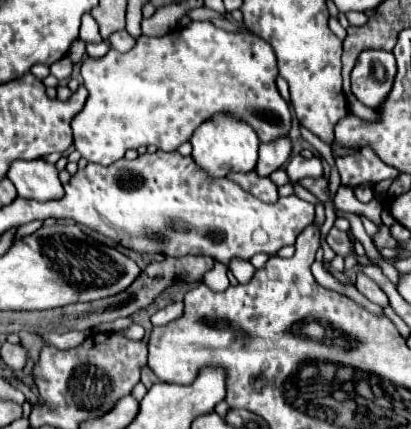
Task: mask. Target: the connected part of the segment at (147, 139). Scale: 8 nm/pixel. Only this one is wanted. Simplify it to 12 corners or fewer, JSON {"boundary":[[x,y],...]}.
{"boundary":[[209,20],[89,56],[73,144],[173,152],[217,112],[287,136],[273,48]]}

